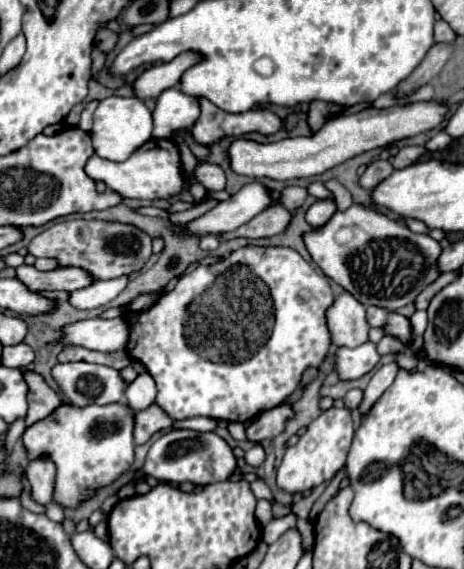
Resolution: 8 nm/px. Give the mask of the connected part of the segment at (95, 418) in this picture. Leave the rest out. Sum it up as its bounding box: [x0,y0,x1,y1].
[23,403,133,507]

